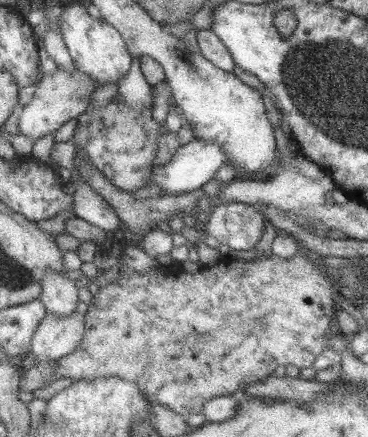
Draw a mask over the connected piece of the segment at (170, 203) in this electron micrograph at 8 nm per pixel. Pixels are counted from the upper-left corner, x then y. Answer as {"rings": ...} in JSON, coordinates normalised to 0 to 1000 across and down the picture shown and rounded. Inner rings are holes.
{"rings":[[[204,348],[204,359],[198,362],[198,375],[201,375],[201,384],[207,384],[207,394],[212,396],[215,407],[220,407],[220,412],[226,412],[239,426],[245,426],[245,430],[253,430],[253,435],[264,439],[264,446],[274,449],[304,474],[304,481],[310,481],[326,508],[332,508],[332,513],[337,513],[337,517],[342,517],[342,522],[348,522],[348,526],[359,531],[359,535],[375,535],[375,540],[391,540],[402,529],[410,529],[413,524],[448,517],[448,513],[454,510],[454,503],[459,503],[459,499],[465,499],[465,494],[470,494],[476,485],[486,485],[486,481],[505,481],[508,476],[522,476],[535,465],[535,453],[522,442],[489,442],[486,446],[467,446],[467,449],[421,446],[418,451],[408,451],[408,453],[372,455],[372,453],[364,453],[359,444],[353,444],[351,439],[315,430],[250,373],[231,373],[228,368],[215,368],[215,362],[207,359],[207,348]]]}

